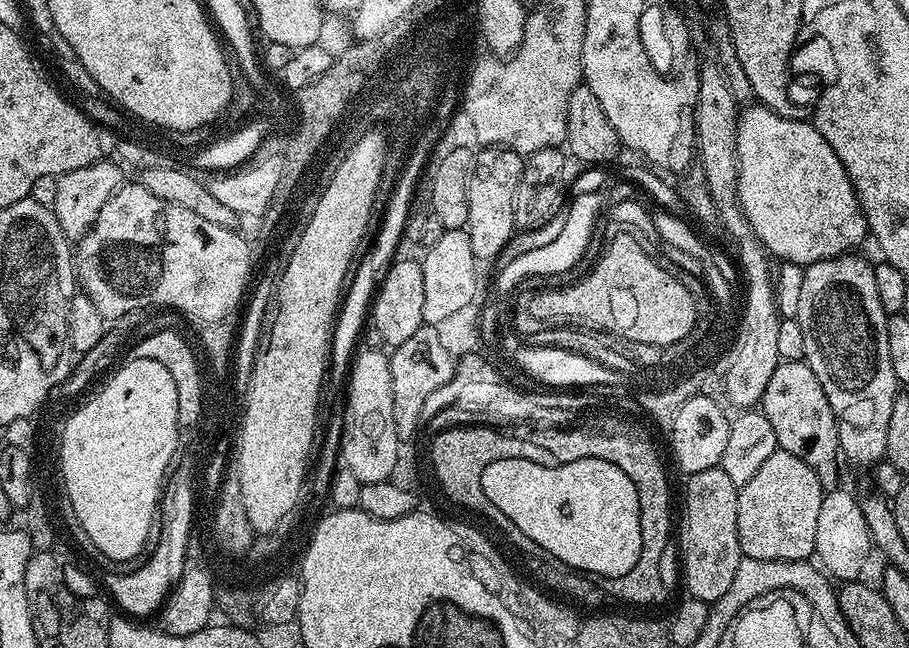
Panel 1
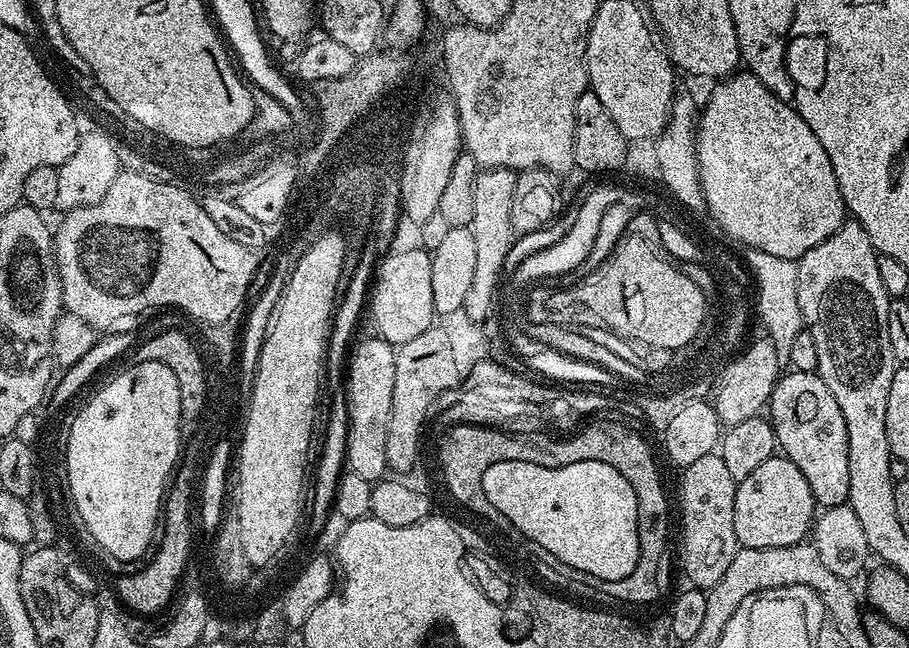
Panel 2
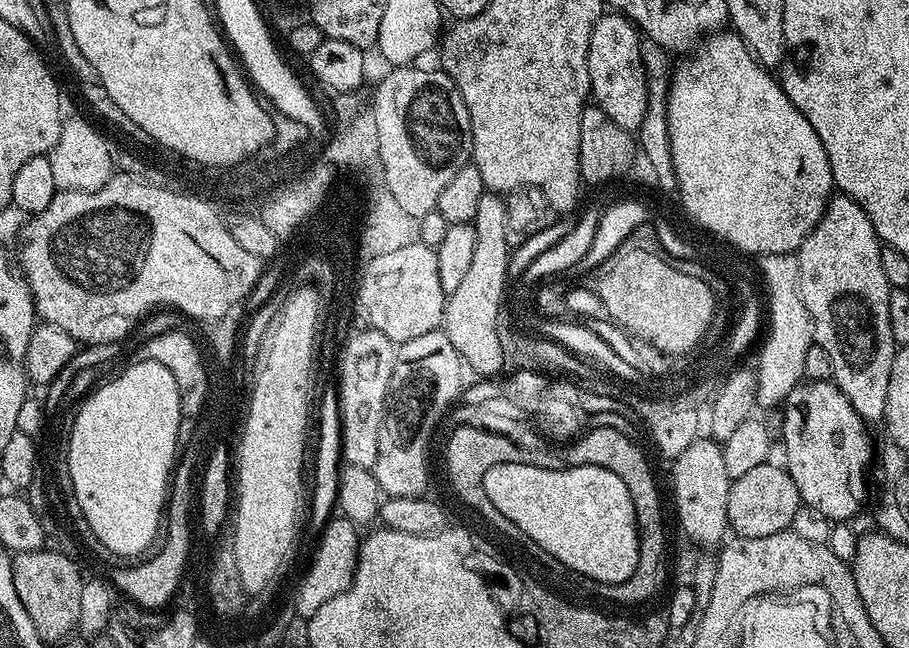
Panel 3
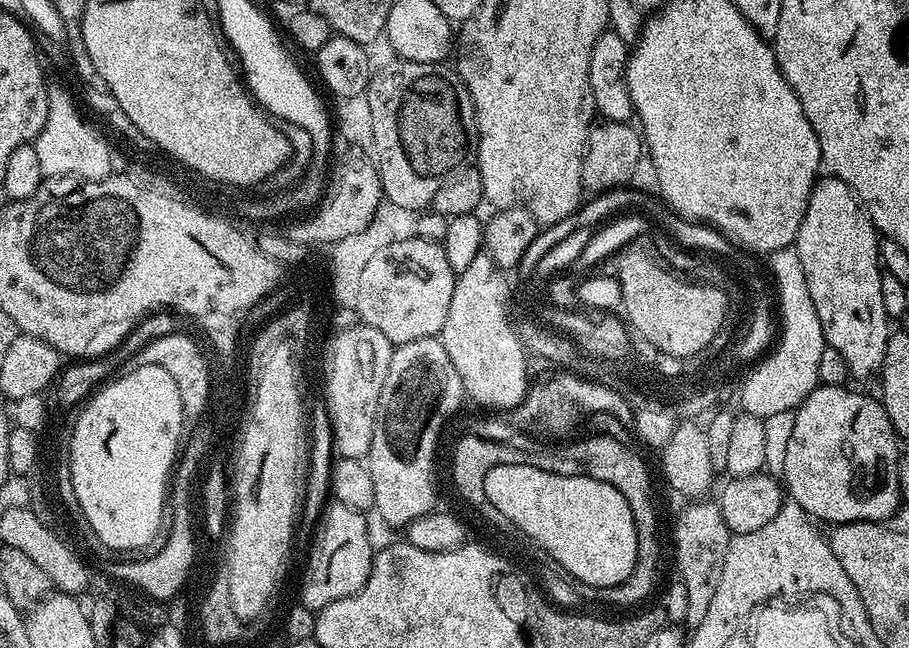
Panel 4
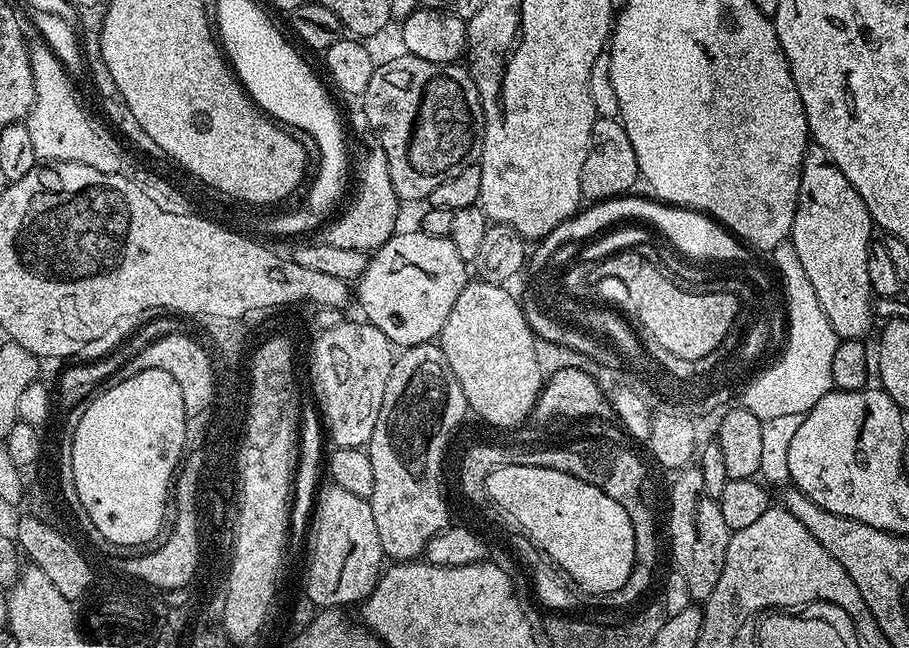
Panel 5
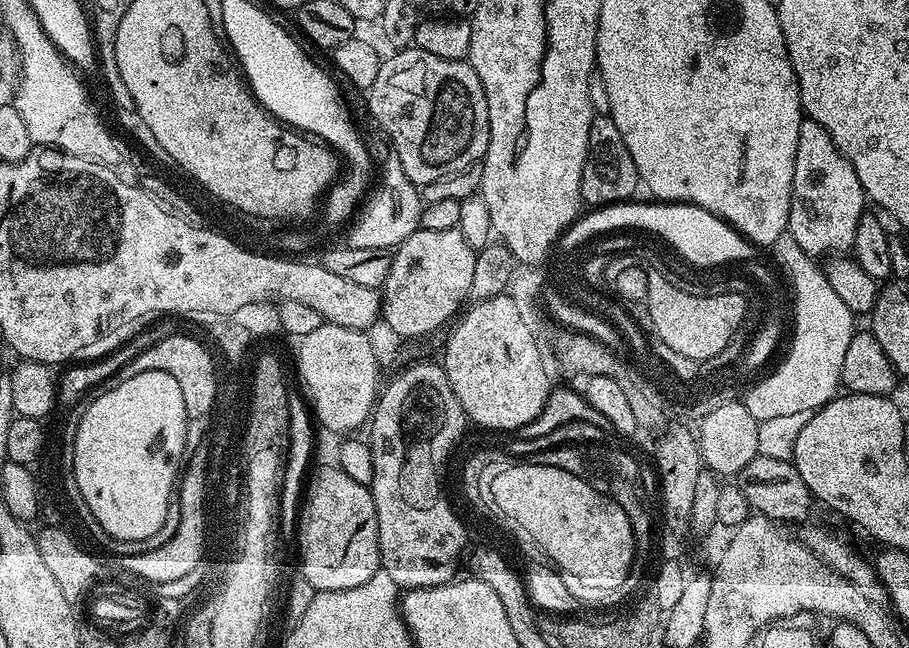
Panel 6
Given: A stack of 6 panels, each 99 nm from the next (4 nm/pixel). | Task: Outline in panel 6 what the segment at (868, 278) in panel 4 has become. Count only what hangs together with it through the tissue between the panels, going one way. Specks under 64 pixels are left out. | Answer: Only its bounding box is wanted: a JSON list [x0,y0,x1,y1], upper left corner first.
[788,119,866,258]

